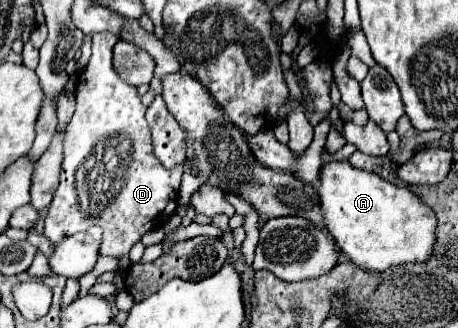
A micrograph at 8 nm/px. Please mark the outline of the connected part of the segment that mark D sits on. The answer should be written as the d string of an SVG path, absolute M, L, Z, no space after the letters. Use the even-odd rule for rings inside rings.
M98 32L92 40L92 58L88 66L78 74L76 84L76 110L66 126L64 160L60 170L60 186L50 204L50 212L44 224L44 236L56 244L70 234L84 232L92 226L102 228L102 254L124 256L140 238L154 228L160 228L176 210L178 188L182 180L182 166L164 168L154 156L150 130L146 124L146 106L140 102L138 88L120 80L112 66L112 48L118 42L118 34Z

